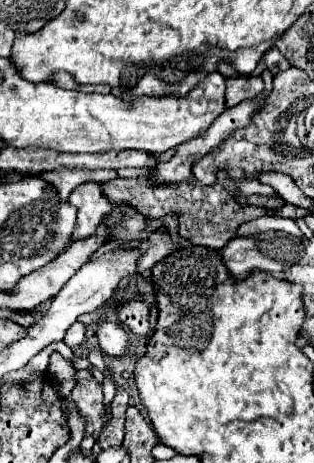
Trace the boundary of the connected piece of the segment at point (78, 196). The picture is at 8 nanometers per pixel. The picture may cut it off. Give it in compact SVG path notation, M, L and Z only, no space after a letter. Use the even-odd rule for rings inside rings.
M87 181L87 183L77 185L71 191L69 203L79 209L77 225L73 231L73 241L93 235L95 229L99 227L101 219L115 209L115 203L111 203L105 197L101 183L95 183L95 181Z

